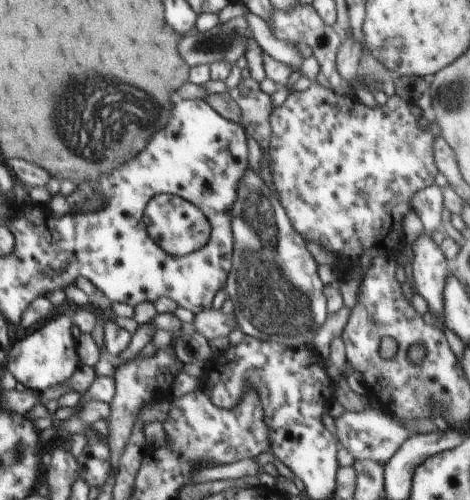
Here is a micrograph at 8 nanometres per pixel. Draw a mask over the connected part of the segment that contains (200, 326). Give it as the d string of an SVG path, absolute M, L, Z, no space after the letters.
M214 308L196 314L193 324L196 331L208 340L215 337L227 337L233 329L239 328L234 313L225 314Z

